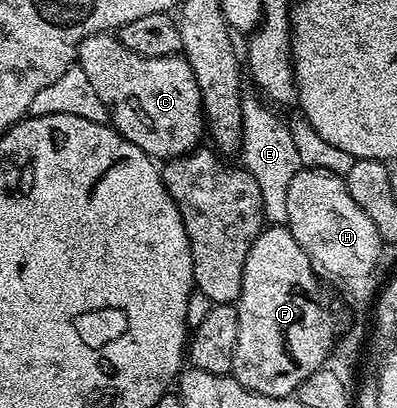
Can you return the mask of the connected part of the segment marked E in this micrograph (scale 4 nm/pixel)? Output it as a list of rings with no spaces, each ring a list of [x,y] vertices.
[[[249,94],[242,97],[241,115],[241,158],[242,167],[251,172],[262,193],[264,212],[262,217],[270,225],[284,225],[287,218],[287,190],[291,180],[303,167],[296,151],[295,142],[291,137],[288,123],[271,110],[264,101],[259,102]]]

